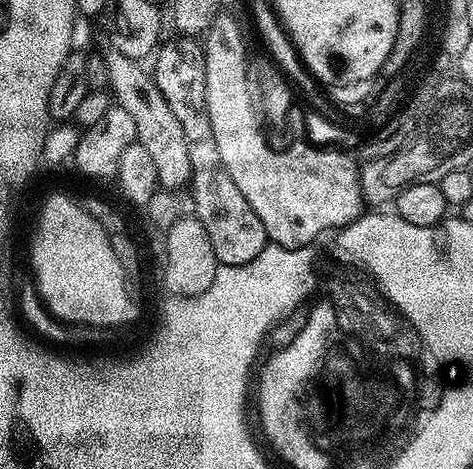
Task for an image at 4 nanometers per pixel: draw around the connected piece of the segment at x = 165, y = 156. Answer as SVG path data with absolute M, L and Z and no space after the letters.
M116 51L108 56L106 64L110 79L108 88L114 102L116 106L132 114L133 123L137 128L136 142L143 144L156 162L160 186L164 190L184 190L190 184L192 177L188 142L181 121L177 120L169 108L169 103L162 96L154 76L148 70L146 72L140 62Z

